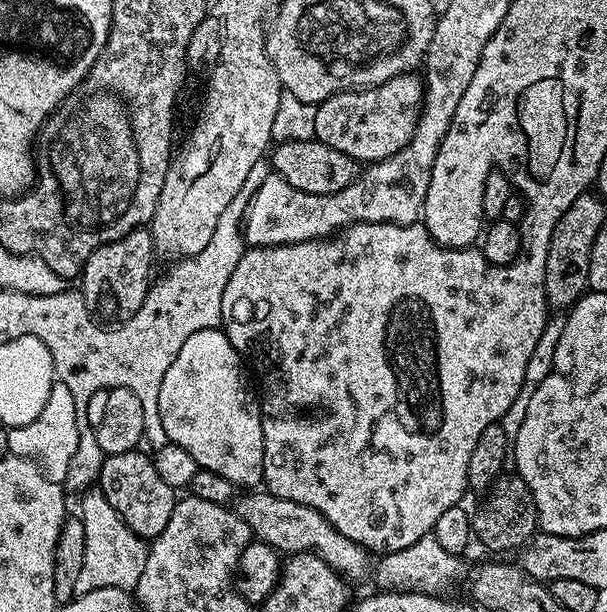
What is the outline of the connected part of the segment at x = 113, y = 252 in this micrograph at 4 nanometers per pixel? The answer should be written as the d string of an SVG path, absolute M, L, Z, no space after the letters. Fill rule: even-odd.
M146 229L133 231L96 249L96 253L92 253L92 257L88 257L88 261L82 266L82 296L87 303L94 305L101 295L110 294L114 298L114 307L118 310L117 318L122 321L132 318L140 309L140 305L144 305L146 294L151 289L150 270L154 267L154 259L156 260L154 242Z

